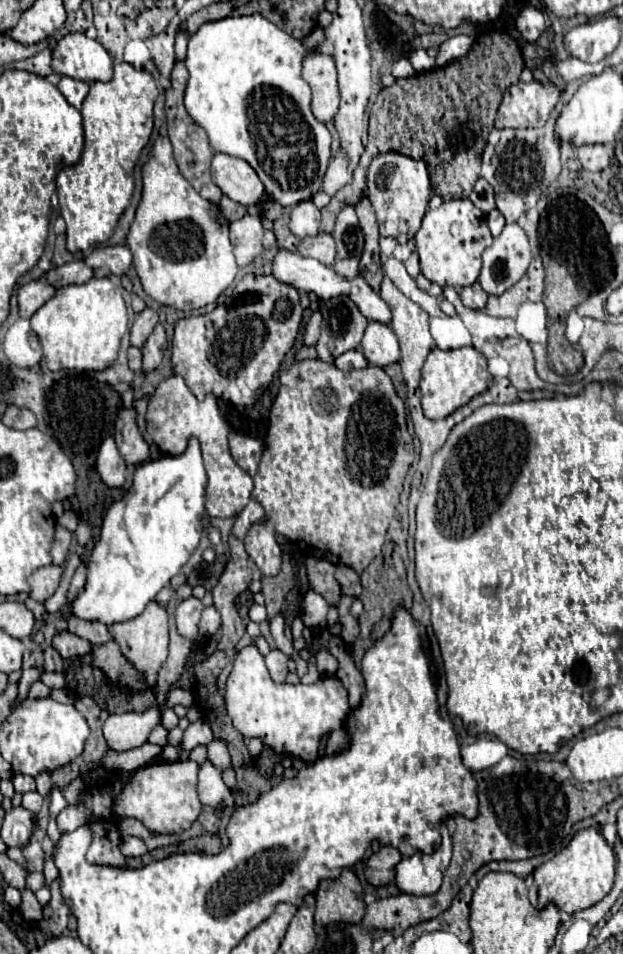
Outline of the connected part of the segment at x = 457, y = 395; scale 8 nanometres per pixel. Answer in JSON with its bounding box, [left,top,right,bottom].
[421,347,491,419]

